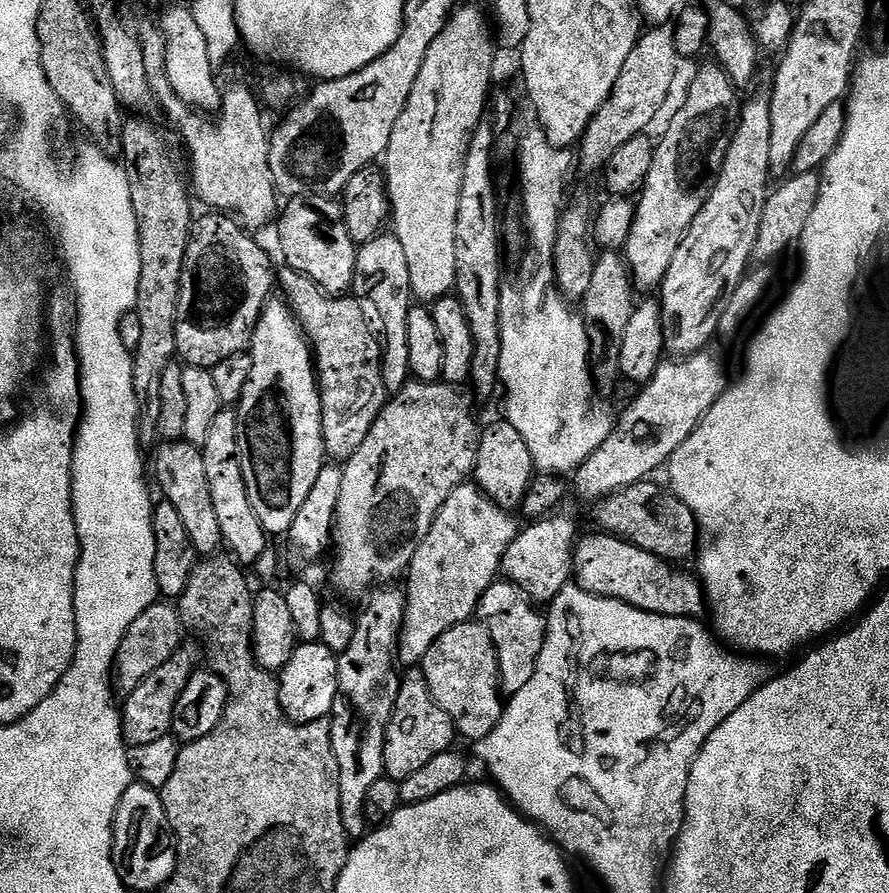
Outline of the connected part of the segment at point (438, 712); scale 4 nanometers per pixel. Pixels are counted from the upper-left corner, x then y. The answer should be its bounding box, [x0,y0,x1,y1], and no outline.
[384,671,458,782]

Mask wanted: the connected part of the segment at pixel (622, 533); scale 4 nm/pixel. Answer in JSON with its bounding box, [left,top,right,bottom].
[595,482,700,562]

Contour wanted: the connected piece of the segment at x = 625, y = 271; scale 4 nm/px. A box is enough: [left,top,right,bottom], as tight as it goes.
[582,253,636,391]

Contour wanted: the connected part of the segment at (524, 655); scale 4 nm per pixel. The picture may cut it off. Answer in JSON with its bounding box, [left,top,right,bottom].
[478,582,548,694]

